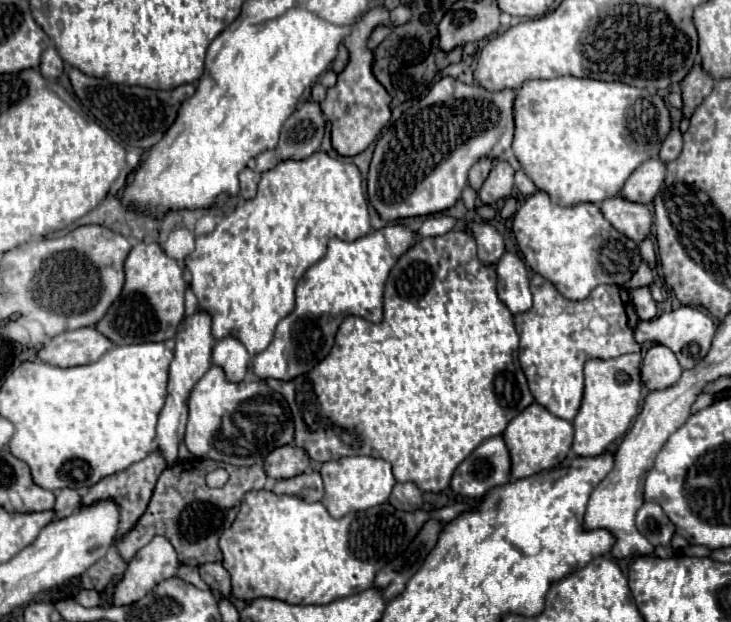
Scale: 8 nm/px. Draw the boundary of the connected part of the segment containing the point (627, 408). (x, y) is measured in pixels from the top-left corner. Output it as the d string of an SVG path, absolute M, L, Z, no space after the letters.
M630 354L630 356L618 356L612 360L588 360L584 366L584 378L586 378L586 388L584 388L584 398L582 406L574 418L574 434L572 450L576 456L582 458L592 458L604 454L618 438L622 438L628 428L632 426L632 420L636 418L640 410L640 398L642 398L642 384L640 384L640 354Z

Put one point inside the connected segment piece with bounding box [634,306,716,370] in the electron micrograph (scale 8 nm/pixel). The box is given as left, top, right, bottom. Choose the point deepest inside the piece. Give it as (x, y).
(688, 332)

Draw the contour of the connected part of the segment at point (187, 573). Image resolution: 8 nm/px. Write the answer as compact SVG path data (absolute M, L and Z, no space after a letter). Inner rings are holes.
M181 565L178 569L177 576L182 580L192 578L194 582L188 583L192 583L198 587L207 586L206 583L201 579L197 567Z

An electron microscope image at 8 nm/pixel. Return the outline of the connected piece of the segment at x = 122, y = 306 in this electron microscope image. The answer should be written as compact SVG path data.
M138 242L124 264L126 284L116 302L108 308L94 328L116 346L140 342L164 342L176 336L178 322L184 316L186 282L176 260L168 258L156 242Z

